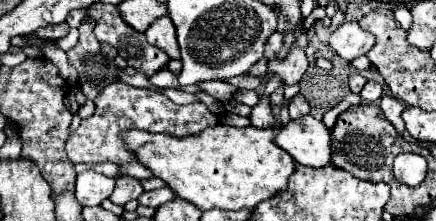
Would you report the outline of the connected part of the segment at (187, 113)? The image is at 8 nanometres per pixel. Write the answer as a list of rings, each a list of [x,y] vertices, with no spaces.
[[[110,83],[106,85],[100,95],[94,99],[96,111],[92,117],[82,119],[80,127],[68,137],[66,141],[66,153],[72,163],[130,163],[138,161],[136,153],[130,151],[122,139],[122,133],[132,129],[146,129],[150,133],[164,133],[170,137],[192,137],[202,133],[208,127],[216,127],[222,117],[218,113],[212,113],[204,103],[188,103],[188,105],[176,105],[166,95],[154,91],[154,89],[138,89],[126,83]]]

